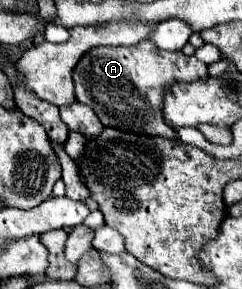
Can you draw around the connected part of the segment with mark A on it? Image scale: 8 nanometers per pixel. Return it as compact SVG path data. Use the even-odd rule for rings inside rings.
M139 42L133 46L99 46L91 48L73 70L75 98L95 110L103 126L143 132L147 136L177 138L175 130L163 120L161 98L163 88L173 82L193 82L205 78L207 64L197 56L185 56L183 52L159 50L153 44Z

